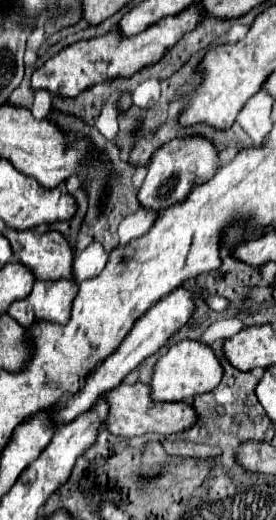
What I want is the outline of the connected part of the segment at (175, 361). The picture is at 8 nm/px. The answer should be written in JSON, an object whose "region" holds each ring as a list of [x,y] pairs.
{"region":[[[183,339],[171,345],[167,355],[157,361],[151,379],[151,395],[155,401],[189,401],[189,397],[197,397],[215,389],[221,377],[221,361],[213,353],[211,345],[201,345],[197,339]]]}

